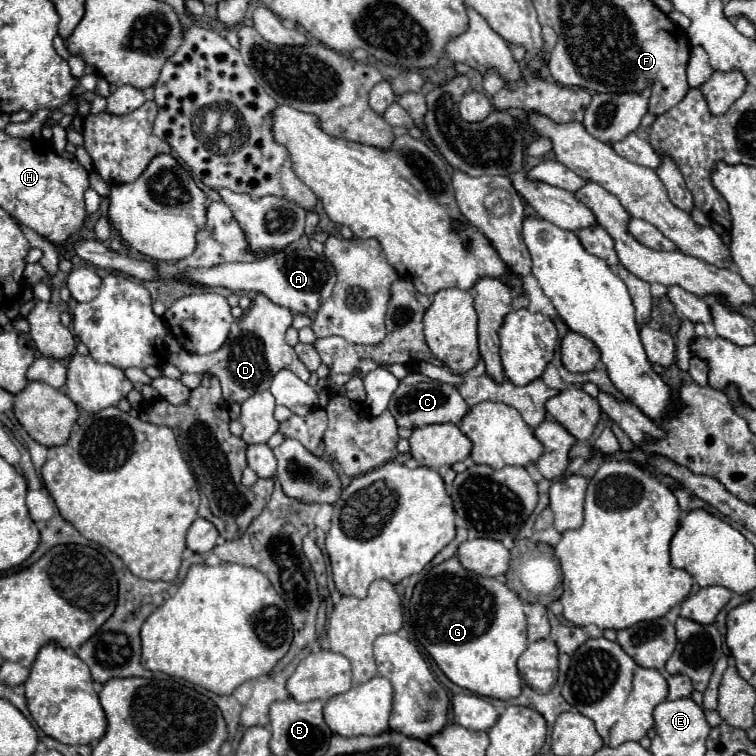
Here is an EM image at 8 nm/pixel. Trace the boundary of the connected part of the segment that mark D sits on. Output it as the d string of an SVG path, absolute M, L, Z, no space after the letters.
M258 293L252 299L248 311L244 311L244 315L234 321L230 329L230 341L226 341L218 351L208 355L194 355L188 351L180 351L180 353L172 353L168 361L176 365L182 373L202 375L210 371L212 375L216 375L222 383L222 395L228 403L242 403L244 399L248 399L248 395L256 391L266 391L270 387L272 375L276 375L276 371L280 369L290 369L302 381L308 381L310 371L298 359L294 349L284 341L284 333L292 325L292 317L294 317L292 311L274 305L266 295Z

